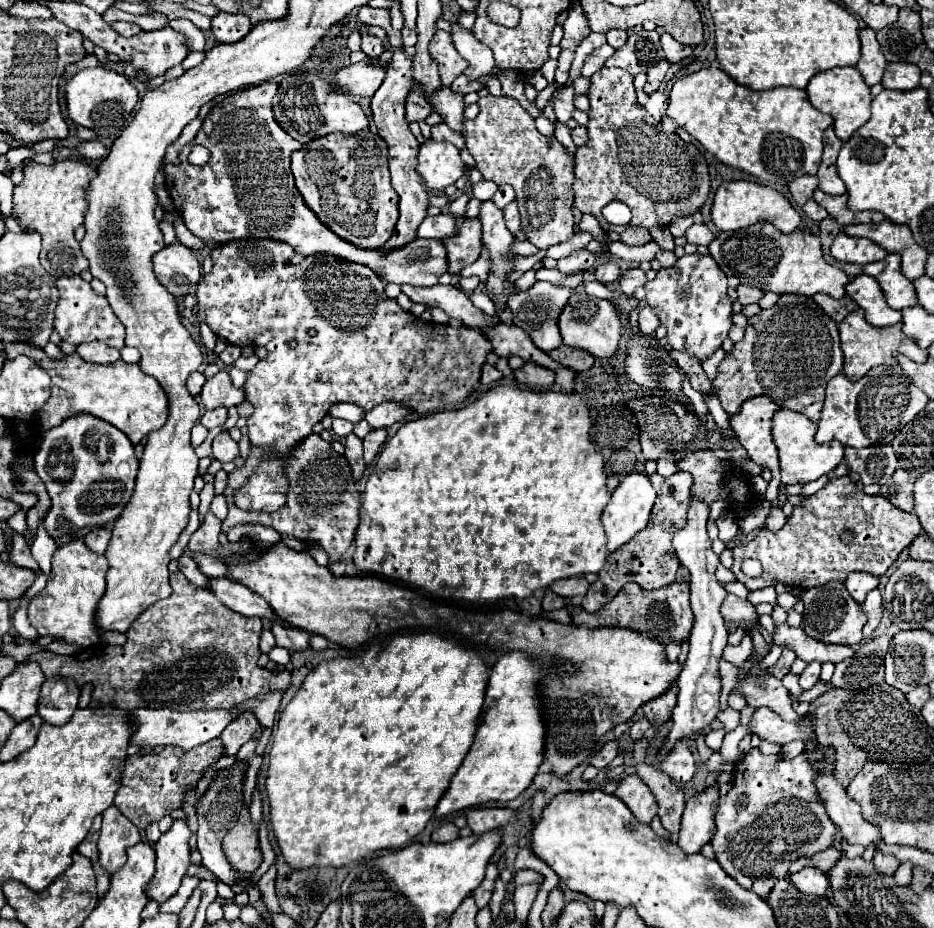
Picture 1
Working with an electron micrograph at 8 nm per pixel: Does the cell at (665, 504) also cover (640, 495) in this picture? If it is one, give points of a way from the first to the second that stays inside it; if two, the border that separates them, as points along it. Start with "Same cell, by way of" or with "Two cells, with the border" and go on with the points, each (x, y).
Two cells, with the border (609, 553), (623, 547), (648, 524), (656, 500), (656, 490), (651, 484), (649, 476)

